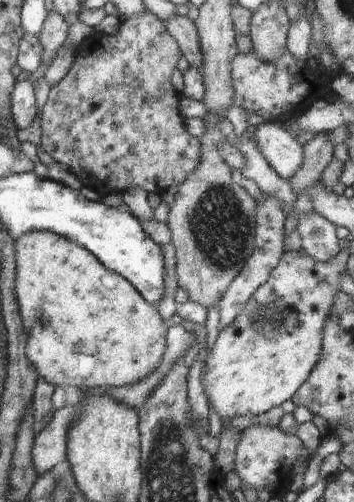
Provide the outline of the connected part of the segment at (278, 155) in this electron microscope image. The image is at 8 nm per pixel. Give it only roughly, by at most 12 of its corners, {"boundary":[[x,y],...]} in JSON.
{"boundary":[[263,122],[252,141],[281,179],[299,169],[304,146]]}

